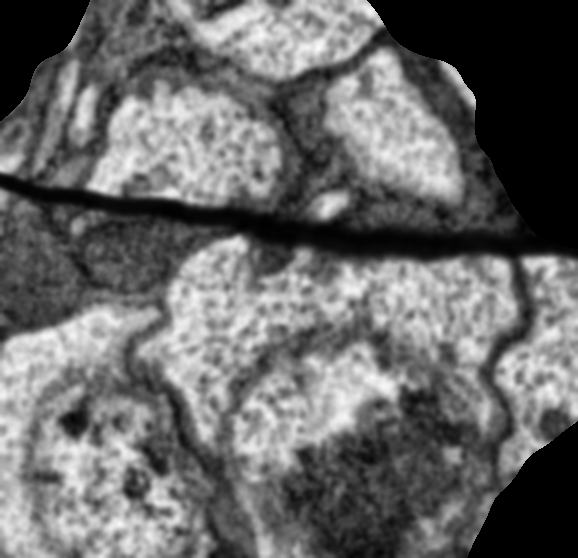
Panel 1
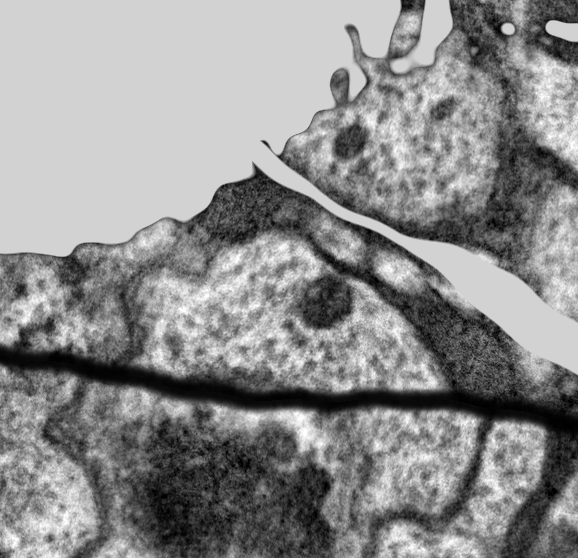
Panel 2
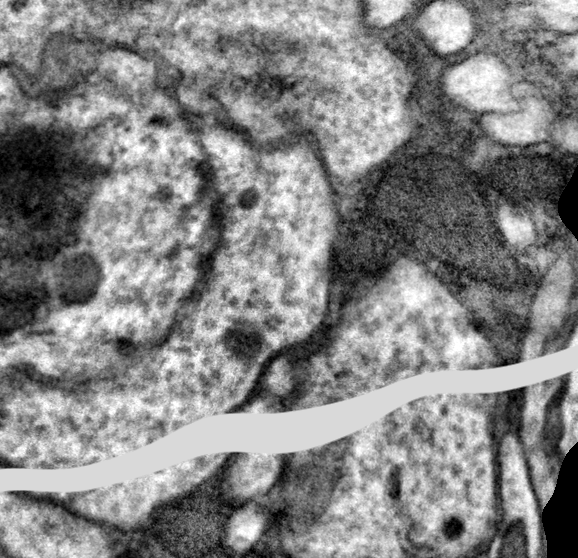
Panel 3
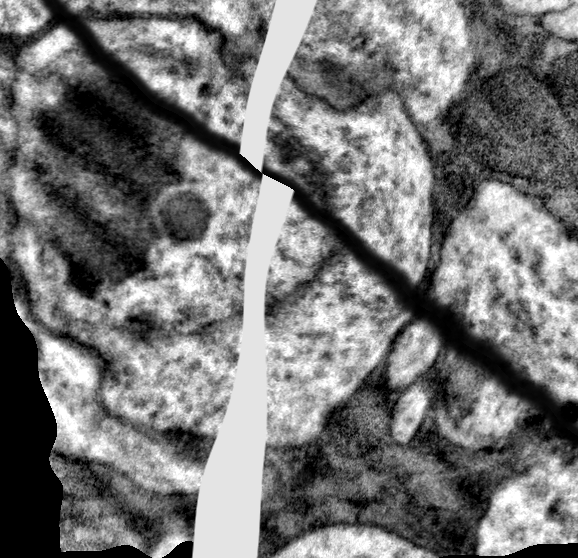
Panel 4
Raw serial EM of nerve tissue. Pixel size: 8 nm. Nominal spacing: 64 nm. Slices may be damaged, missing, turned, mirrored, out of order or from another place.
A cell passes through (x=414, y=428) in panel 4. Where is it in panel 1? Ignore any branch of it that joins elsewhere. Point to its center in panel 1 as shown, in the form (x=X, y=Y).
(x=321, y=209)

